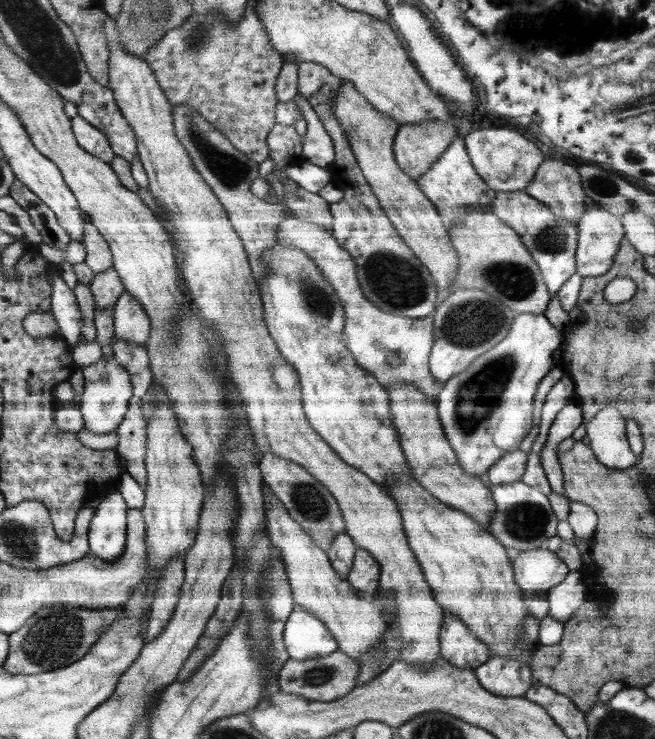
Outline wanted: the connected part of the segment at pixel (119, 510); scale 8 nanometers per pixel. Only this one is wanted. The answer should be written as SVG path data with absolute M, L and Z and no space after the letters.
M118 492L105 493L91 520L90 552L106 560L116 560L124 551L127 537L128 505Z

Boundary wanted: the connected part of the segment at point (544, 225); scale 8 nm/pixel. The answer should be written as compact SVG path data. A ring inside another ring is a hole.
M523 191L497 192L489 210L521 236L528 253L540 269L551 298L556 297L564 282L575 277L577 224L564 219L560 220L547 205Z

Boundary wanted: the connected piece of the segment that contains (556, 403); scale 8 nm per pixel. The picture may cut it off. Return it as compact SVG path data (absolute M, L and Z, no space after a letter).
M563 376L548 392L541 410L541 422L538 424L539 433L532 443L532 454L539 454L552 426L556 415L564 406L567 406L574 397L575 384L570 376Z

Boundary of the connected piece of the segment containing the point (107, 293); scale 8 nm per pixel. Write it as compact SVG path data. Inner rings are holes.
M114 266L100 274L94 274L89 289L95 300L95 308L98 310L112 308L116 304L116 300L120 298L120 294L125 292L124 284L122 284L118 272L114 270Z

